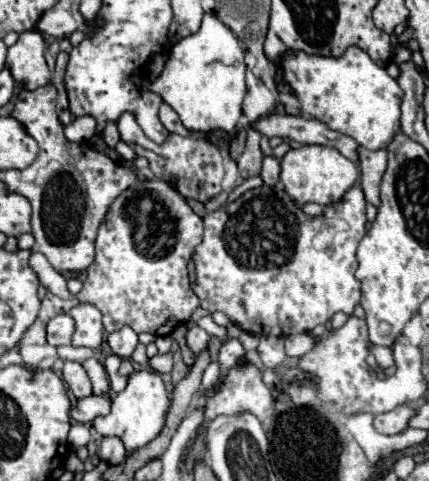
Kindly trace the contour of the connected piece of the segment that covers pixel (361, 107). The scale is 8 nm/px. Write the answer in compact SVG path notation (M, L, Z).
M350 46L344 56L340 58L324 58L324 56L306 56L304 52L286 54L282 58L284 80L292 86L296 98L302 104L304 114L312 114L320 122L326 122L328 128L352 136L360 146L368 150L384 150L400 130L400 102L402 102L402 88L398 82L378 64L370 60L366 52L356 46Z

